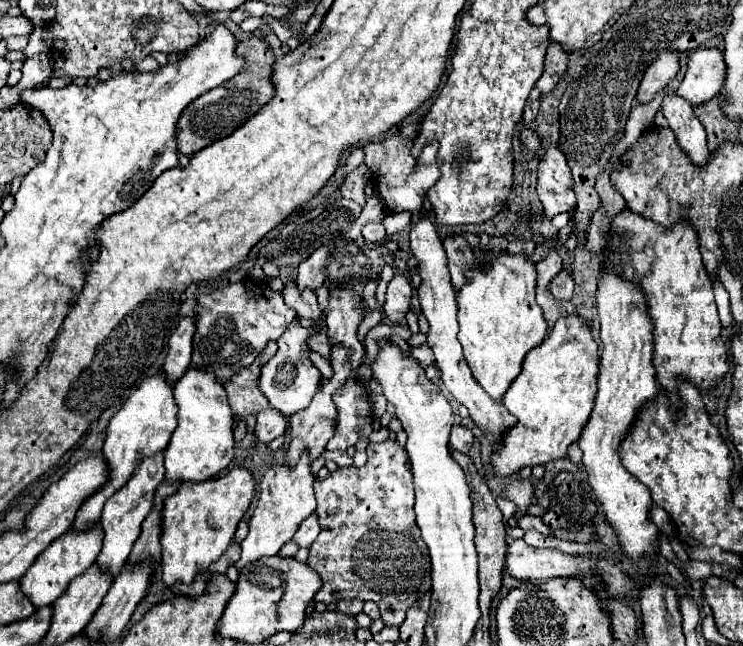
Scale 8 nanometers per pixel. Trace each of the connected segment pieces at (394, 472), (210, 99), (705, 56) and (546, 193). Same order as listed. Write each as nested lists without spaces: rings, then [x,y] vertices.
[[[386,439],[382,443],[370,443],[366,447],[368,463],[360,469],[342,467],[328,475],[328,479],[316,479],[316,515],[320,519],[320,535],[310,545],[308,567],[312,567],[320,579],[322,587],[316,593],[316,603],[334,603],[334,599],[356,597],[360,601],[374,601],[380,607],[384,625],[400,627],[406,611],[430,591],[430,559],[428,547],[420,539],[420,529],[414,517],[414,497],[412,497],[412,473],[408,471],[408,453],[398,445],[396,439]]]
[[[250,37],[238,43],[236,53],[246,61],[244,71],[240,75],[232,77],[230,83],[224,87],[224,83],[212,91],[206,91],[198,99],[194,99],[188,109],[180,115],[176,123],[176,147],[182,155],[194,155],[196,151],[208,147],[210,143],[228,137],[234,129],[238,129],[242,123],[246,123],[260,107],[264,107],[272,95],[274,87],[270,81],[274,53],[268,47],[264,39]]]
[[[698,49],[688,59],[688,71],[678,87],[678,95],[690,105],[704,105],[716,97],[724,85],[726,63],[720,49]]]
[[[548,147],[542,163],[538,165],[538,197],[544,207],[544,215],[552,219],[558,213],[572,211],[576,197],[572,191],[572,175],[566,165],[566,157],[560,149]]]

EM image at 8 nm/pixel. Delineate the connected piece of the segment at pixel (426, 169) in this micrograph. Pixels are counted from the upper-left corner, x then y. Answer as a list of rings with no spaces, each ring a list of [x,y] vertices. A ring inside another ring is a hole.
[[[392,135],[390,139],[374,141],[374,143],[368,143],[366,147],[362,147],[366,153],[364,163],[368,165],[372,179],[376,181],[376,187],[392,213],[420,211],[426,191],[440,179],[440,169],[436,165],[438,143],[424,147],[424,153],[420,155],[420,159],[414,159],[410,155],[410,147],[412,147],[412,141],[406,141],[402,135]]]

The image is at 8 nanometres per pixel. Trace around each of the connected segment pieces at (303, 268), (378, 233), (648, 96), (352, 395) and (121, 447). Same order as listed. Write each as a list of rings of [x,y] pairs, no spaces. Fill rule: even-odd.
[[[328,247],[316,249],[306,261],[302,261],[298,265],[298,277],[296,277],[296,285],[300,287],[300,291],[304,291],[304,289],[316,291],[326,279],[324,269],[326,269],[328,263],[330,263]]]
[[[368,223],[368,225],[364,227],[362,235],[364,235],[364,239],[366,239],[368,243],[384,243],[384,241],[386,241],[386,233],[384,233],[382,223]]]
[[[662,51],[646,69],[640,89],[638,89],[638,101],[648,103],[656,97],[660,89],[664,89],[680,71],[678,63],[678,51]]]
[[[356,375],[348,377],[348,383],[332,397],[336,405],[336,427],[328,441],[328,451],[346,451],[360,439],[368,439],[372,433],[372,409],[366,389],[358,383]]]
[[[160,371],[152,375],[152,379],[144,379],[144,383],[140,383],[140,387],[124,401],[120,411],[110,419],[110,425],[106,429],[106,441],[102,447],[102,453],[110,467],[110,479],[96,495],[92,495],[80,507],[74,527],[86,529],[92,521],[100,519],[104,503],[114,495],[114,491],[118,491],[130,479],[132,471],[140,465],[144,457],[154,455],[156,451],[164,451],[168,447],[174,429],[176,429],[176,401],[172,395],[172,385],[166,381],[166,375]]]

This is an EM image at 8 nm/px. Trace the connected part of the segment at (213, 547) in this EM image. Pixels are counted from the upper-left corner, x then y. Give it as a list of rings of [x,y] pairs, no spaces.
[[[234,467],[218,479],[182,483],[178,493],[164,501],[162,511],[162,573],[164,585],[192,583],[198,571],[206,571],[228,549],[240,519],[256,495],[256,483],[246,467]]]

